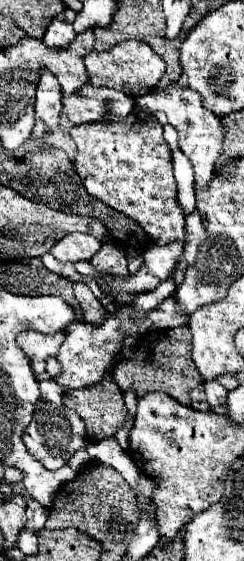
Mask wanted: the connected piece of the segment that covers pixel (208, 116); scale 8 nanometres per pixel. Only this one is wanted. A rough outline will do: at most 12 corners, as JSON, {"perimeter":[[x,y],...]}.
{"perimeter":[[172,83],[138,97],[136,107],[164,111],[182,153],[194,187],[214,177],[224,129],[196,91]]}

